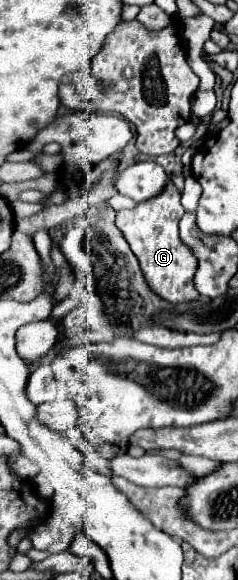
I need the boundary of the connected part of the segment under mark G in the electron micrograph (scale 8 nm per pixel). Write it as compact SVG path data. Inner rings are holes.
M171 181L161 195L139 203L131 211L117 213L117 229L123 233L131 251L139 259L147 285L153 289L153 293L159 293L159 297L169 301L171 305L195 301L199 297L199 293L193 285L197 261L195 261L193 253L189 251L189 247L185 247L183 241L179 239L179 229L177 229L183 213L185 213L185 209L181 205L181 193L177 191L177 187Z

